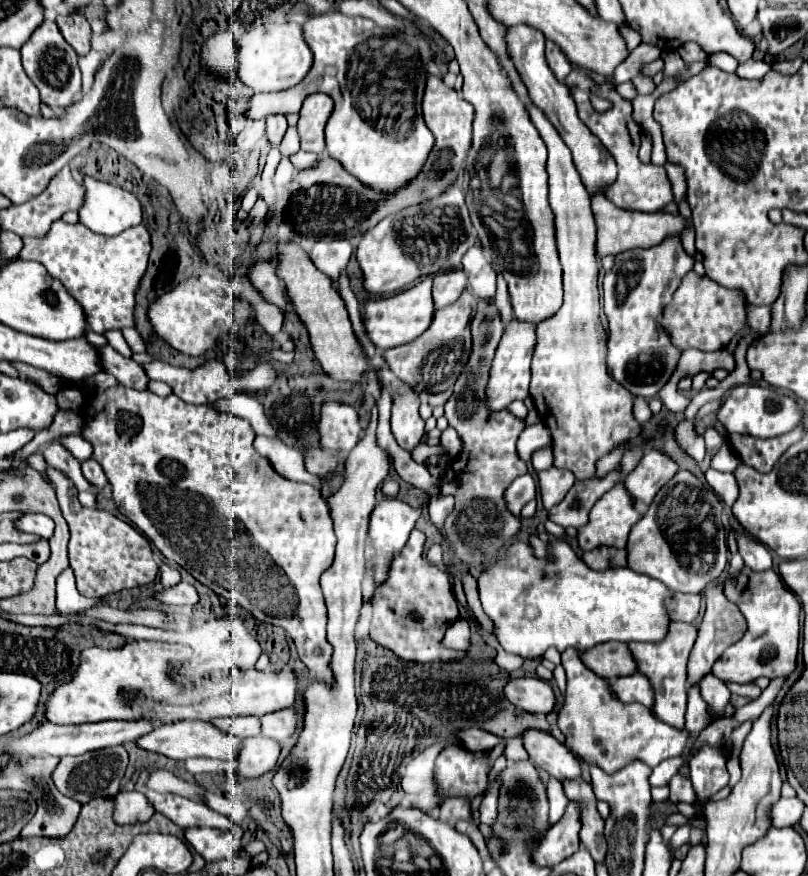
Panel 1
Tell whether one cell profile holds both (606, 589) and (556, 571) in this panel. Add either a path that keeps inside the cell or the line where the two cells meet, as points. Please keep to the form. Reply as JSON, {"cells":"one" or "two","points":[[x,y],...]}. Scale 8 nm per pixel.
{"cells":"one","points":[[605,590]]}

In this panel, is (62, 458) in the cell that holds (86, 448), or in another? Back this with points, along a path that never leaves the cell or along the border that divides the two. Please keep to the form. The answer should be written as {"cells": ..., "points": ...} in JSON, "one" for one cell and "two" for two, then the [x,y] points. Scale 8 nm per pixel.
{"cells":"two","points":[[59,439],[60,443],[63,443],[65,445],[65,448],[68,448],[76,456],[76,459],[81,462]]}

